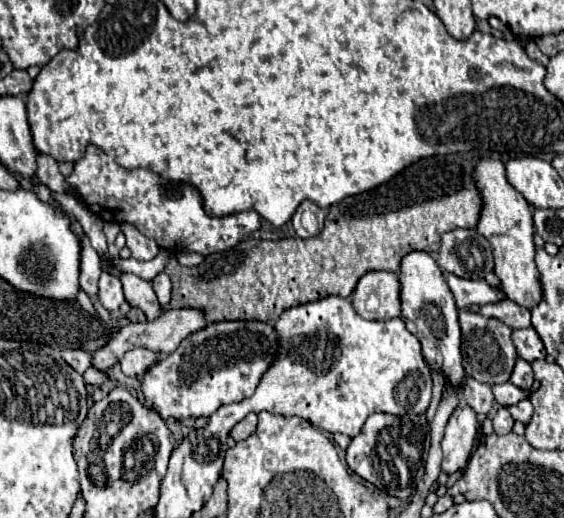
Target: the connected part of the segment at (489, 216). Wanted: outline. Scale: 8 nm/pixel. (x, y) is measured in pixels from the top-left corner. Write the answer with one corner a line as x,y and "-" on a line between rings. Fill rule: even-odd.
481,159
475,167
477,187
483,195
483,211
477,231
487,237
495,257
495,275
501,281
501,291
513,303
521,307
535,307
543,299
543,283
539,283
539,269
535,265
535,243
533,243
533,209
531,205
507,183
505,165
495,159

